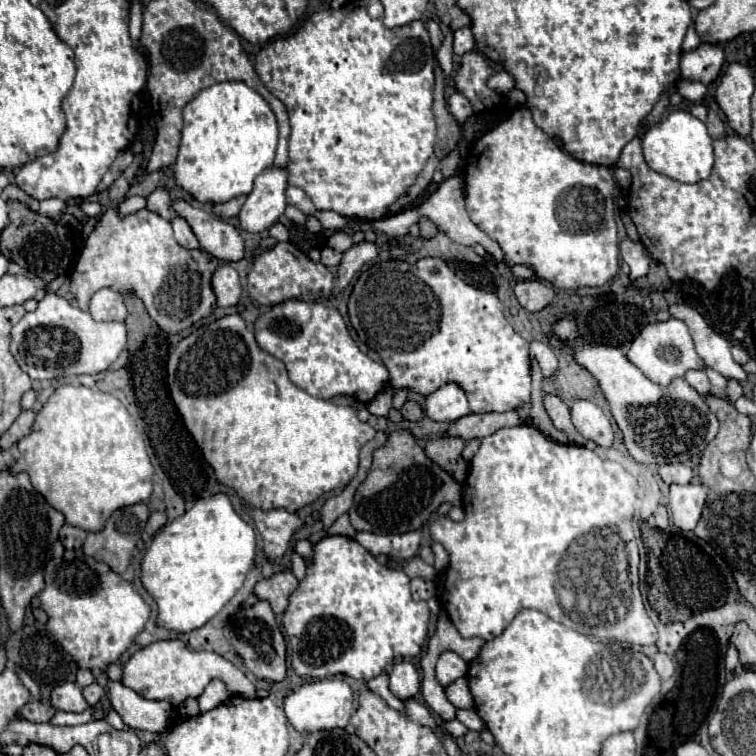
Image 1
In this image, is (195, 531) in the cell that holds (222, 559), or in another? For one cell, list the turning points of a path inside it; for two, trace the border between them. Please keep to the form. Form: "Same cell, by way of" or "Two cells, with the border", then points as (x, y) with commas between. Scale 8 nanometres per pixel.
Same cell, by way of (208, 548)

